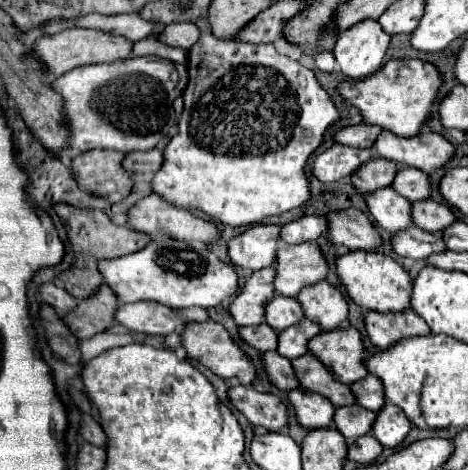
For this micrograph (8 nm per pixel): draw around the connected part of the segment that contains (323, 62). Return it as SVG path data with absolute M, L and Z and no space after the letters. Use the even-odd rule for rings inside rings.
M321 51L315 55L315 65L321 71L335 71L335 55L333 51Z

